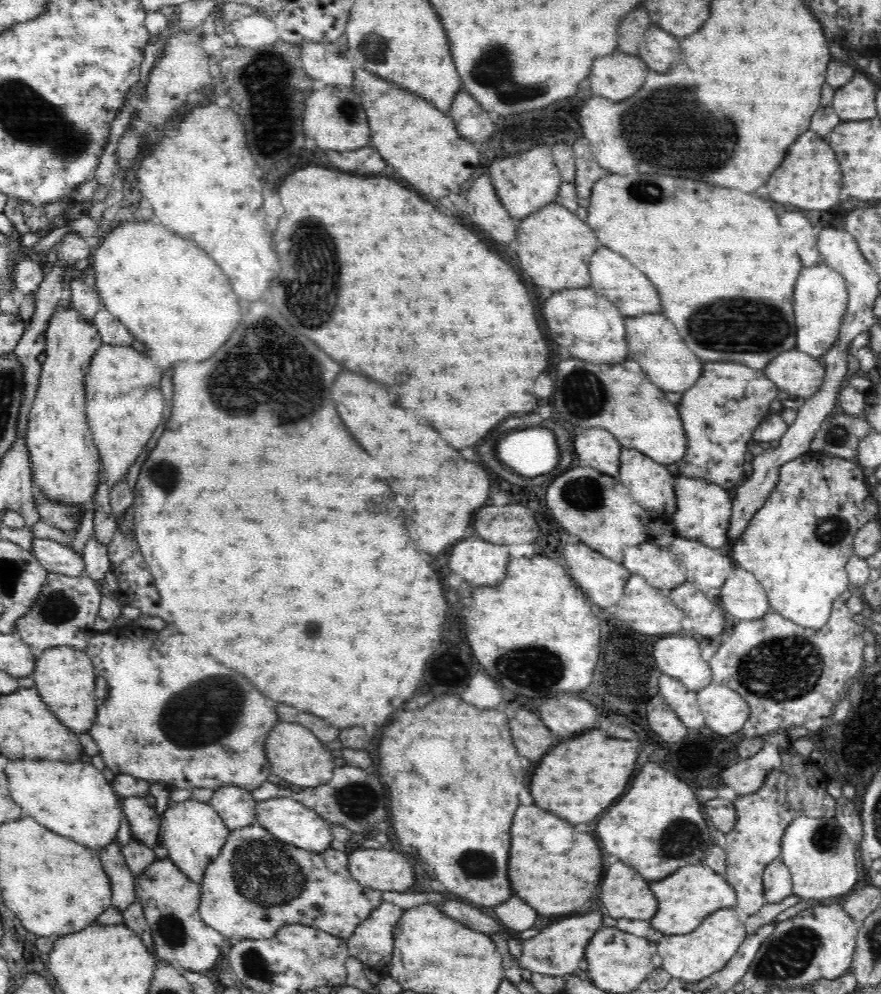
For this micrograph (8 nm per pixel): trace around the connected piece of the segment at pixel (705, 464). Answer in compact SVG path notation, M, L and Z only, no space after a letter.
M710 361L703 363L701 375L697 381L682 393L677 404L677 414L680 417L685 432L686 448L684 456L678 461L679 474L692 479L706 480L720 486L720 489L733 490L743 476L746 464L748 442L753 438L754 429L768 414L770 402L776 399L777 386L763 373L761 369L753 369L739 362Z

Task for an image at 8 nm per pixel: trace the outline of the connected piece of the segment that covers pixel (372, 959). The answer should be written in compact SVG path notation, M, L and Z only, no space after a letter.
M382 901L373 908L346 941L350 957L387 975L386 962L390 960L393 950L393 928L400 915L400 906L388 901Z

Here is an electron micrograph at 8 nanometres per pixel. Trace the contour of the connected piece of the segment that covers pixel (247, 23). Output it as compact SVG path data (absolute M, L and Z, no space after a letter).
M252 13L233 20L228 24L228 30L232 32L235 43L246 48L260 48L279 39L276 23L262 14Z

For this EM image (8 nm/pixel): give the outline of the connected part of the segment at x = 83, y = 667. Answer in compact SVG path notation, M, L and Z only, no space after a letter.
M53 645L36 654L31 677L41 699L73 733L88 734L96 716L99 701L95 695L96 671L88 653L72 645Z

